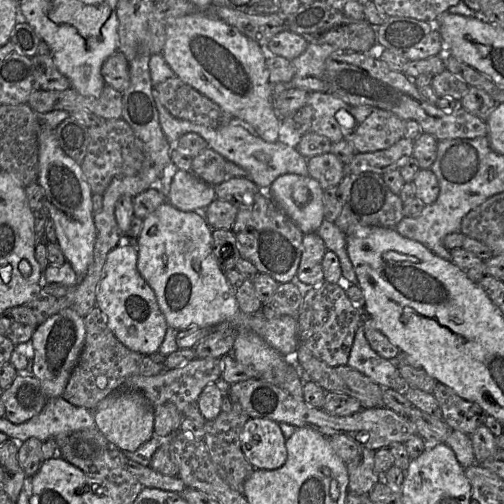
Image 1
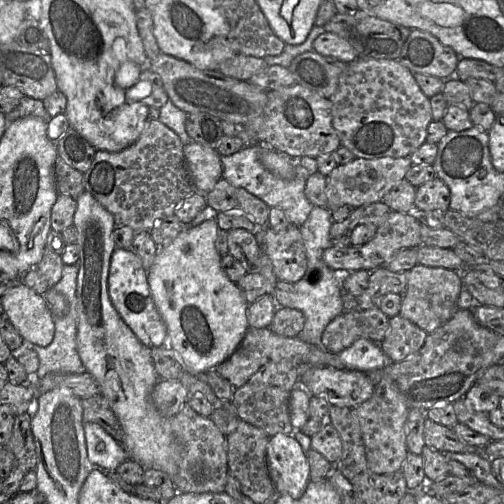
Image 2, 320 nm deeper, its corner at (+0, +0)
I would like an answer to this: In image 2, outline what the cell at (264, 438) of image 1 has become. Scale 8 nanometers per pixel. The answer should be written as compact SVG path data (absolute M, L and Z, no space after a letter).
M275 434L268 440L266 460L276 492L301 498L310 481L310 469L298 441L292 435Z

